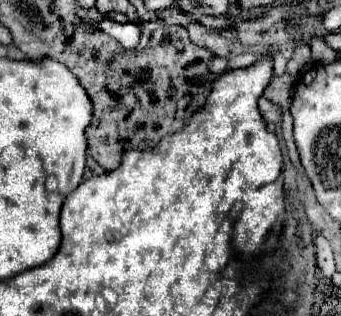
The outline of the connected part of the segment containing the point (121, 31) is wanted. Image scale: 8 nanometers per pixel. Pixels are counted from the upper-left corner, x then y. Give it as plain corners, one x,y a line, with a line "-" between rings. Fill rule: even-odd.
102,19
102,21
98,21
96,29
104,31
110,37
114,37
116,41
120,41
125,49
134,49
138,45
138,41
140,41
140,31
138,31
138,25
134,25
134,23
120,25
116,21

